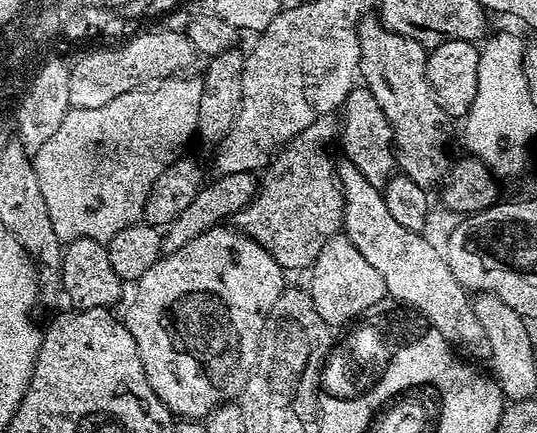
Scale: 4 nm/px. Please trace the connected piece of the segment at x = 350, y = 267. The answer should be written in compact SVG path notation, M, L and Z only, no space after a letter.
M336 234L321 246L321 254L317 254L313 268L313 284L310 288L313 306L317 306L317 314L325 318L325 322L332 326L350 325L369 310L369 306L377 306L387 296L385 282L381 282L381 274L373 270L373 266L362 254L357 246L349 242L346 234Z

